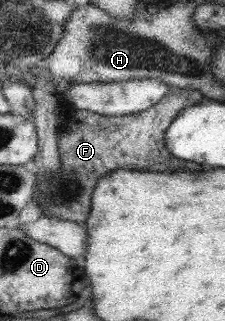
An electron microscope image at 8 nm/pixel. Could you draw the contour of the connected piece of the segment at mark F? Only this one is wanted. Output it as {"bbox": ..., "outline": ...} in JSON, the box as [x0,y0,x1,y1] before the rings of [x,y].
{"bbox":[32,87,197,224],"outline":[[[183,87],[173,88],[149,109],[125,116],[101,116],[85,110],[74,110],[65,121],[57,126],[57,153],[61,161],[55,179],[38,179],[37,192],[32,201],[41,214],[59,217],[79,224],[85,222],[91,208],[91,193],[97,180],[115,170],[149,170],[149,172],[197,172],[197,164],[181,162],[173,158],[164,146],[164,133],[179,111],[197,104],[197,92]]]}

